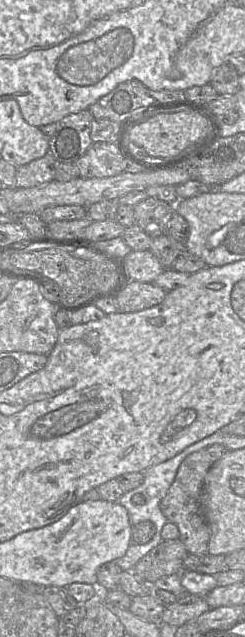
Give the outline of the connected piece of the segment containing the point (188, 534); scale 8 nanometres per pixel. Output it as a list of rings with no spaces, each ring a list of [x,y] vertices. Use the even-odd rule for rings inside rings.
[[[218,444],[210,445],[189,454],[180,464],[174,481],[167,494],[160,502],[160,509],[168,521],[174,523],[179,530],[179,539],[187,552],[194,555],[208,554],[208,543],[211,536],[209,524],[201,507],[201,494],[204,480],[212,465],[227,451]]]

